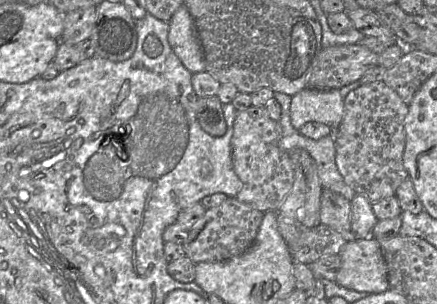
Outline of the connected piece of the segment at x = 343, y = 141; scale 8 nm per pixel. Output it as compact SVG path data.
M384 81L361 85L344 98L343 118L334 138L335 162L345 183L355 192L366 197L371 203L395 195L397 188L409 175L404 166L406 136L404 130L408 105Z

